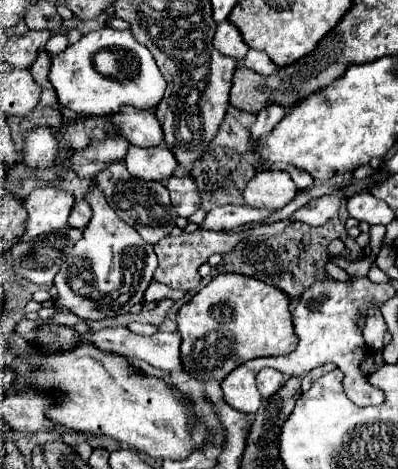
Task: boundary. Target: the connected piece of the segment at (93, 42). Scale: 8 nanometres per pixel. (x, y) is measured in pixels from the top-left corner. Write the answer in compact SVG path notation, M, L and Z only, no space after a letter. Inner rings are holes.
M101 28L89 32L79 42L55 54L51 60L49 82L57 92L59 104L77 114L115 114L123 104L153 108L157 106L159 98L163 98L167 86L151 52L133 38L131 30L113 30L113 28ZM101 50L115 50L119 68L125 72L117 72L111 76L103 76L101 72L97 72L93 56Z

